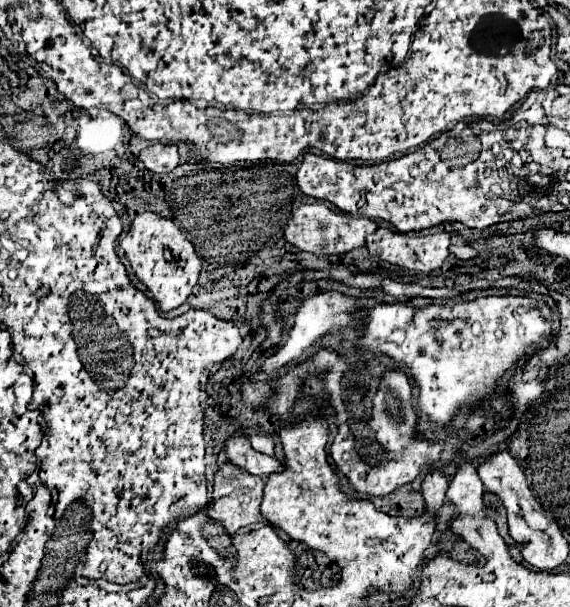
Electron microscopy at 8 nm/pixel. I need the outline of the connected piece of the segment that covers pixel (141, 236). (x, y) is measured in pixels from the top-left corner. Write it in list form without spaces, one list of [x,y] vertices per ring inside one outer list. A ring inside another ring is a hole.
[[[152,211],[140,213],[132,221],[128,237],[124,237],[120,241],[120,247],[124,249],[126,259],[130,261],[136,277],[150,289],[152,297],[156,299],[156,303],[162,311],[172,311],[188,299],[188,295],[200,275],[200,259],[194,253],[194,245],[184,237],[184,233],[172,223],[170,217],[162,217]],[[164,249],[170,249],[170,251],[174,251],[174,255],[184,257],[186,259],[184,269],[178,267],[174,261],[168,261],[164,257]]]

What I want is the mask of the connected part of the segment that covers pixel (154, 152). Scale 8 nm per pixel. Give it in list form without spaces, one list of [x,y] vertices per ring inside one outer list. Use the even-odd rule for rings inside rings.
[[[154,143],[146,149],[142,149],[138,157],[146,165],[146,169],[150,169],[152,173],[170,173],[178,165],[178,147]]]

